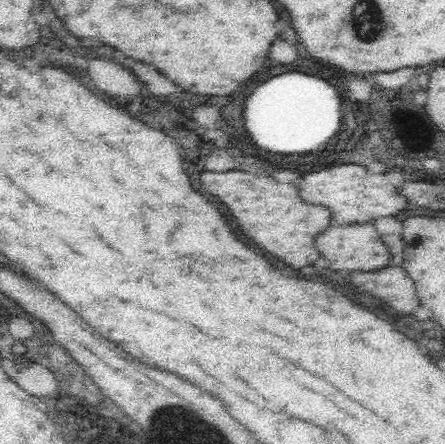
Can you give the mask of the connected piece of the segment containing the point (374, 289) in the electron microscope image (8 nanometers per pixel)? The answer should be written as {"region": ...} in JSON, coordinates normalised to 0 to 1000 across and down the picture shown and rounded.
{"region":[[[863,601],[840,613],[789,613],[791,640],[863,680],[894,703],[926,703],[939,689],[930,640],[903,604]]]}

